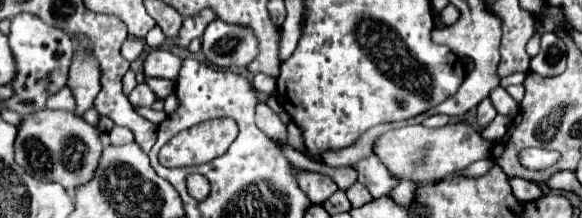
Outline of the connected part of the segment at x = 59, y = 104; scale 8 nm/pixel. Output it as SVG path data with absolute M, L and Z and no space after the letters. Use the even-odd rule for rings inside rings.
M67 86L61 88L57 94L53 94L49 98L45 102L45 108L63 108L63 110L73 112L75 110L75 100L71 100L71 92L67 92Z

